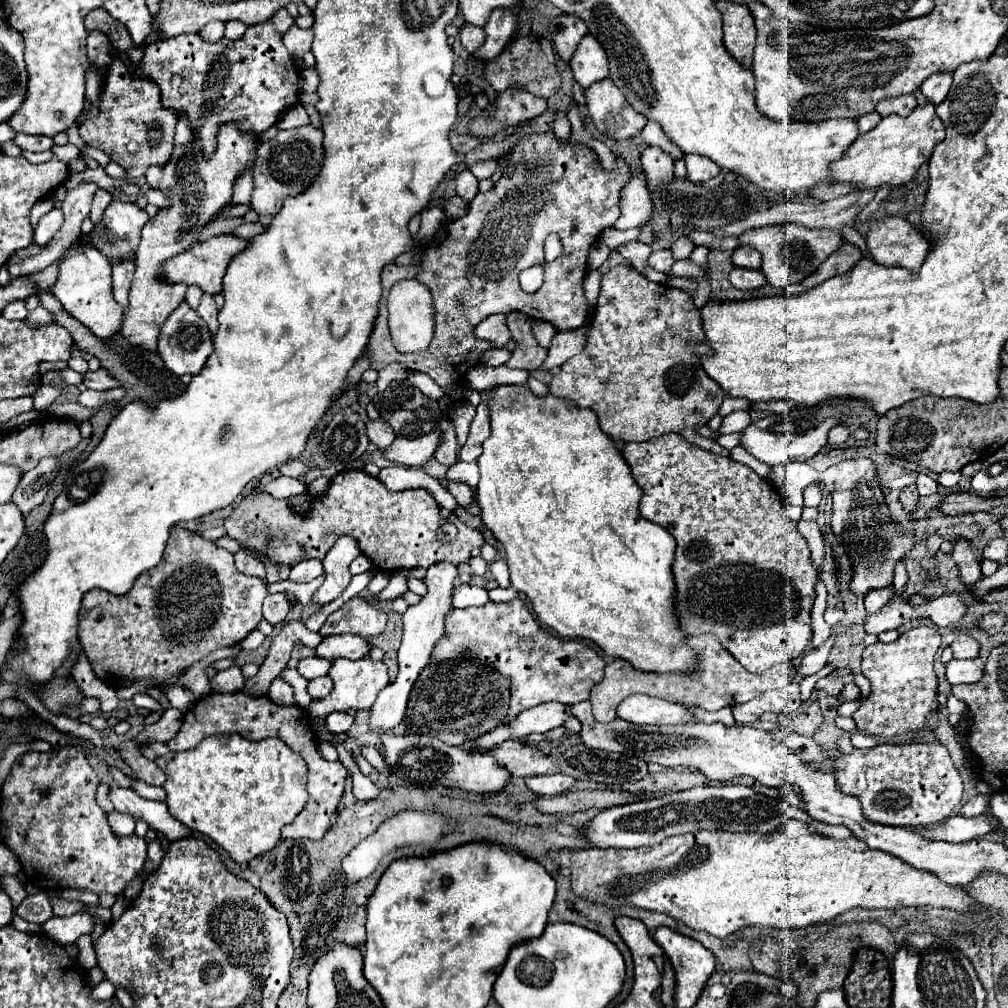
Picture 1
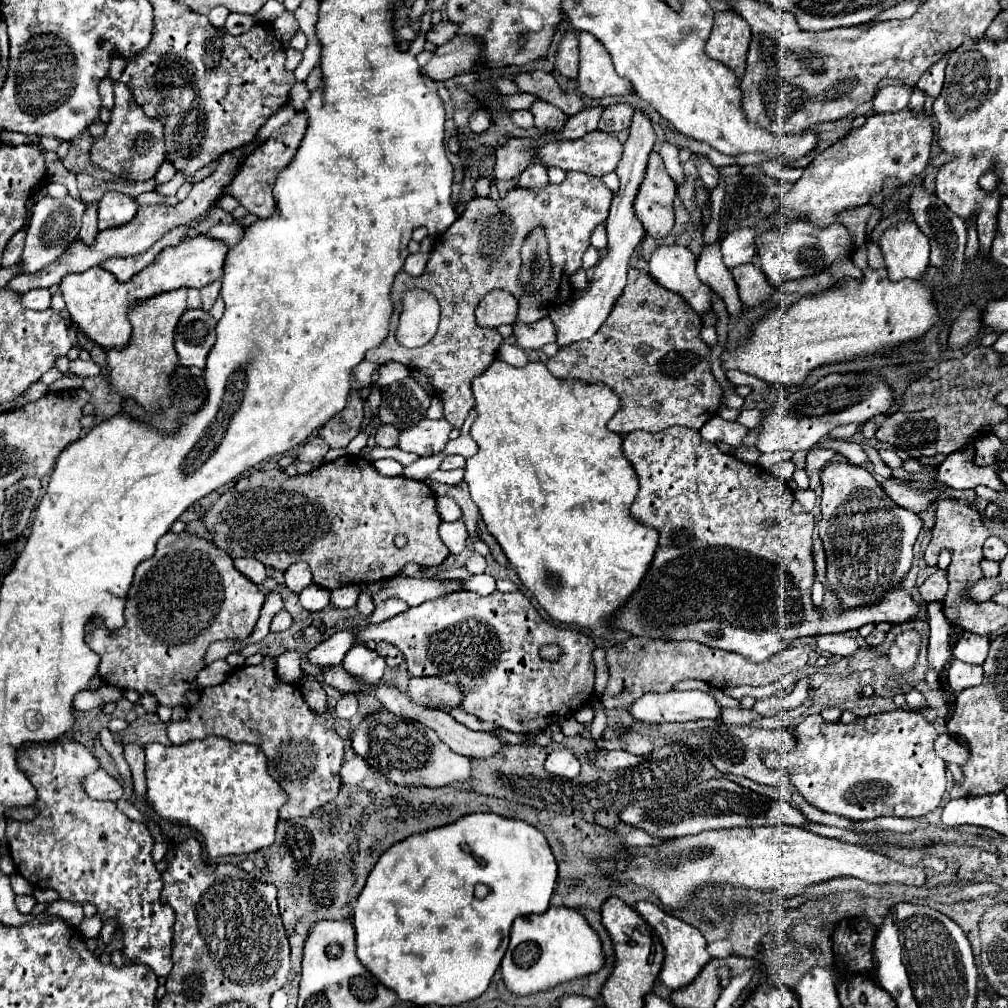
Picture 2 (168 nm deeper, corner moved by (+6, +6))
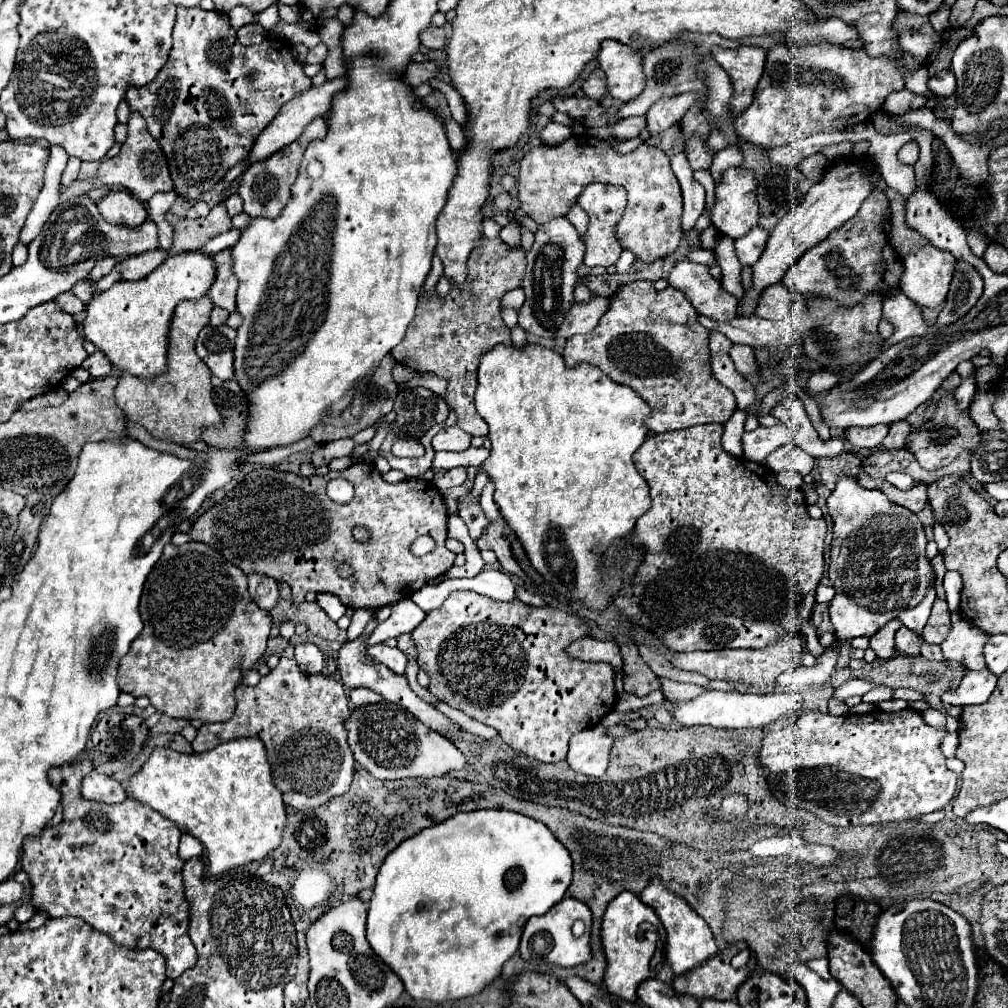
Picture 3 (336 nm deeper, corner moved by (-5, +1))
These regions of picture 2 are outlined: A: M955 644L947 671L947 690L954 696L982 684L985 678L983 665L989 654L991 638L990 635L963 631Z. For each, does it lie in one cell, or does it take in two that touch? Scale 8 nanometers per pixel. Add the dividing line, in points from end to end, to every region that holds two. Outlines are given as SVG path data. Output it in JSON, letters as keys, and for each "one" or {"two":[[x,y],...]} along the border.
{"A":{"two":[[953,659],[957,658],[969,663],[982,665]]}}

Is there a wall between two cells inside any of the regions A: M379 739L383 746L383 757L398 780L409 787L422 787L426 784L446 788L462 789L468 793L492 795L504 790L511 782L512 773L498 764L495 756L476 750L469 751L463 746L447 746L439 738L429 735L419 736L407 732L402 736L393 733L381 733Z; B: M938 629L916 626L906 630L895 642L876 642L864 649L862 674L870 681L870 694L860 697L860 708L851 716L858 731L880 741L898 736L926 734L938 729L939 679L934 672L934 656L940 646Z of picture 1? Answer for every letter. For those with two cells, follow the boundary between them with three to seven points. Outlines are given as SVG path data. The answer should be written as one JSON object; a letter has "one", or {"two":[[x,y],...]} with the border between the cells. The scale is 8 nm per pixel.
{"A":"one","B":"one"}

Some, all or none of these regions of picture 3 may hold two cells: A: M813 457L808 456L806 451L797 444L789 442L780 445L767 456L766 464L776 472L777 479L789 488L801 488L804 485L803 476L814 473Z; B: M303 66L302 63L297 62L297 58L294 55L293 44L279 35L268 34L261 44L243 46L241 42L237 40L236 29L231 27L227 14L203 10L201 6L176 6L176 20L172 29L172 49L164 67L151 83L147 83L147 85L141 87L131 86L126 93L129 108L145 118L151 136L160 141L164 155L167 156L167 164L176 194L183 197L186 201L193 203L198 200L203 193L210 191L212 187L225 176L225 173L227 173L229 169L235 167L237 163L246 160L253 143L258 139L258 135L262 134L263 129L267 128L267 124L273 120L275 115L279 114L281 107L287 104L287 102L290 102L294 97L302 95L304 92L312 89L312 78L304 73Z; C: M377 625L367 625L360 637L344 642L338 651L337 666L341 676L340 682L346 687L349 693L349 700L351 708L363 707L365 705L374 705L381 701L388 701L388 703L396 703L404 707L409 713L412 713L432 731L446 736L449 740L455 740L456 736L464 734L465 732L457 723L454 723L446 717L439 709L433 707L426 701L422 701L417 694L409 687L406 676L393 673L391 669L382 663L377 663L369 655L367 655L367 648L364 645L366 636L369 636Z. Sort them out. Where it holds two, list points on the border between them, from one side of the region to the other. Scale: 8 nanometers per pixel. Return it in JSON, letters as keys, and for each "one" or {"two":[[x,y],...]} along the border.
{"A":{"two":[[776,473],[781,470],[790,469],[803,475]]},"B":"one","C":{"two":[[348,692],[352,688],[366,687],[376,692],[383,700]]}}

